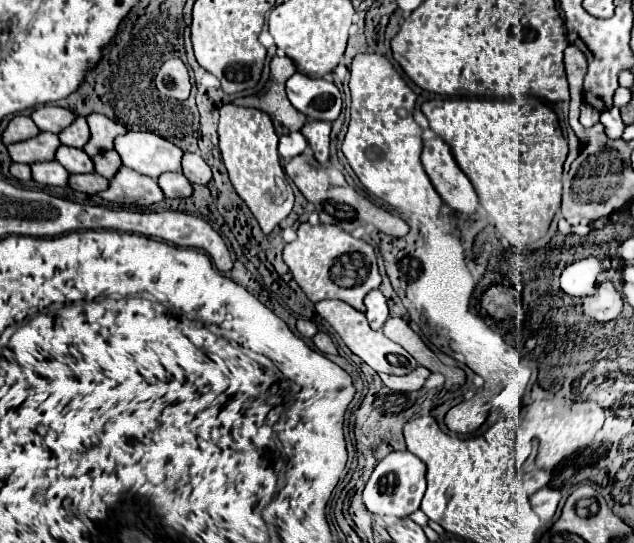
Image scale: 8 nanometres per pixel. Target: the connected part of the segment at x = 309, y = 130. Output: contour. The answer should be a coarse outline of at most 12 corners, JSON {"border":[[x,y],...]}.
{"border":[[310,120],[300,132],[320,164],[330,156],[330,124]]}

